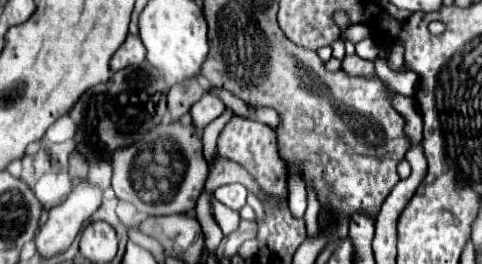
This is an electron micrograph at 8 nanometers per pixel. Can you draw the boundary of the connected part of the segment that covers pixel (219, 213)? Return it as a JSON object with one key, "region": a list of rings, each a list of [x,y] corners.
{"region":[[[212,200],[212,214],[214,214],[216,224],[222,228],[224,236],[232,234],[232,232],[238,228],[238,222],[240,222],[238,212],[226,208],[224,204],[220,204],[220,202],[216,202],[216,200]]]}

